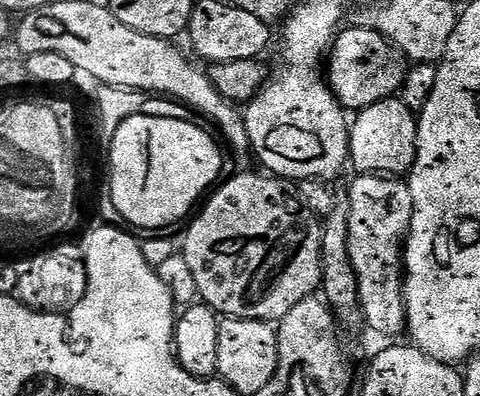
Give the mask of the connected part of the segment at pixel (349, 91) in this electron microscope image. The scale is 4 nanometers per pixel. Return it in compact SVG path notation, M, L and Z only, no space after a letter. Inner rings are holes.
M365 24L341 29L326 58L326 81L333 96L348 112L359 112L399 95L410 62L386 36Z

